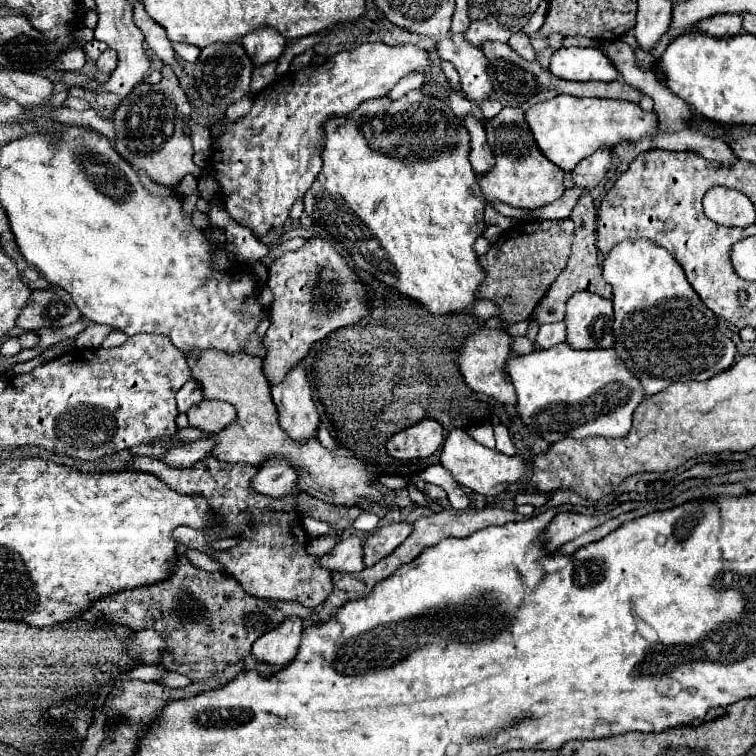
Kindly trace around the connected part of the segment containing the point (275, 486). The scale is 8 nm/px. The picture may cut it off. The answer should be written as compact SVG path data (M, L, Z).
M269 459L259 467L259 473L253 477L253 489L273 497L285 495L285 491L289 491L289 487L293 487L295 483L297 473L293 473L293 467L283 459Z

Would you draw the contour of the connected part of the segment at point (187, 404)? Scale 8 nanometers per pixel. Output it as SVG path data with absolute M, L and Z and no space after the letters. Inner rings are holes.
M193 379L187 381L185 387L181 387L181 391L177 393L177 409L179 409L179 413L187 413L201 399L203 399L203 393L201 393L199 385Z

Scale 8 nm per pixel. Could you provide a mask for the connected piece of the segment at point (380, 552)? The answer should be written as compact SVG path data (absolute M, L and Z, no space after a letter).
M405 521L393 523L393 525L385 525L385 527L377 529L365 541L365 565L371 567L379 559L391 555L395 551L395 547L399 547L409 537L411 531L413 531L413 527L409 523L405 523Z

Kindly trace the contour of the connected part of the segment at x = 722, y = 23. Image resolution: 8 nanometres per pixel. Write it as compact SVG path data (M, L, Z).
M717 15L713 19L707 19L707 23L697 23L697 27L713 37L733 37L741 33L741 15Z

